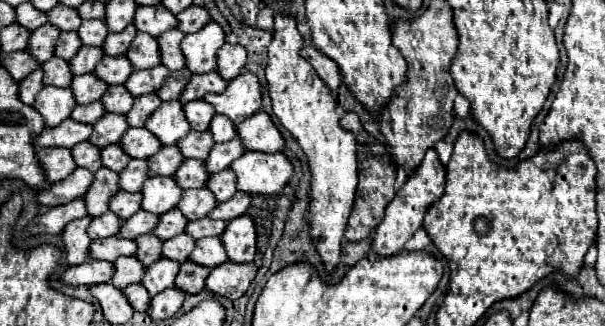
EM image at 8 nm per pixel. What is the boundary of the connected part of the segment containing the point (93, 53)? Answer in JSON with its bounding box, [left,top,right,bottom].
[69,47,103,75]

